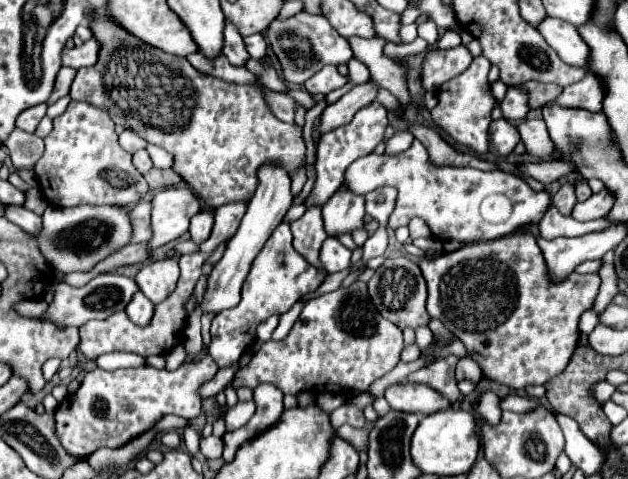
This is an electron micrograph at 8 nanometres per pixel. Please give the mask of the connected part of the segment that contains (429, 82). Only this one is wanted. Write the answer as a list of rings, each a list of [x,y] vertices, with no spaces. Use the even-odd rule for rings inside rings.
[[[456,46],[450,50],[430,48],[422,64],[422,86],[424,90],[436,90],[446,80],[460,76],[472,62],[472,54],[466,46]]]

